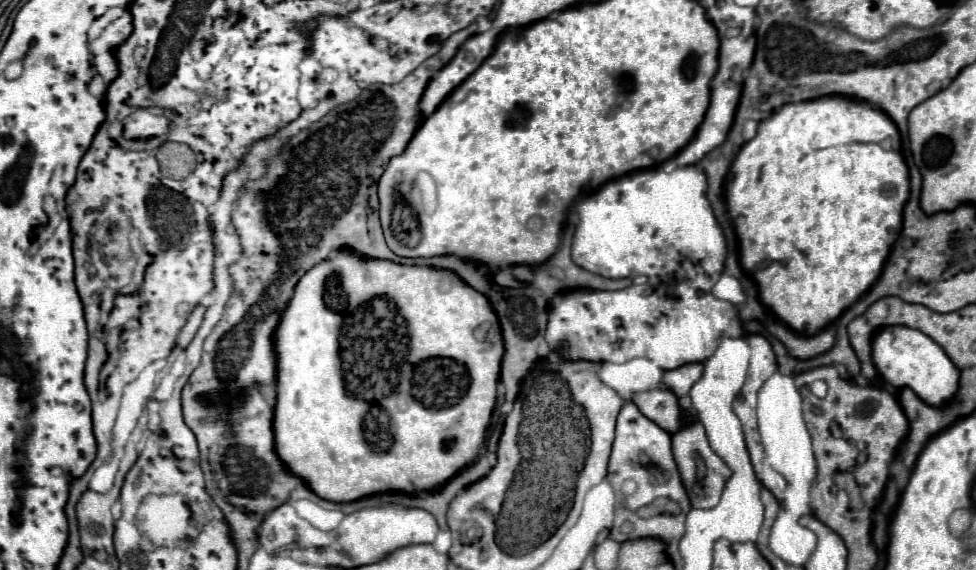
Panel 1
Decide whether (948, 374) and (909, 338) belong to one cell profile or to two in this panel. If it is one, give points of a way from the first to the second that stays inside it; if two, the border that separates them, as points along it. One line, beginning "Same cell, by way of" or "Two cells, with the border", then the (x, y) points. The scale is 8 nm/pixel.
Same cell, by way of (926, 344)

